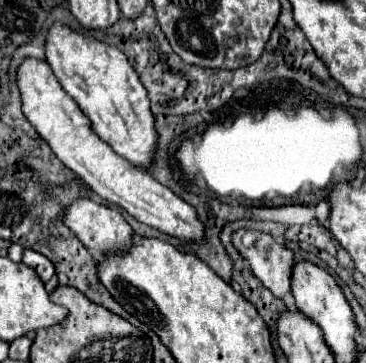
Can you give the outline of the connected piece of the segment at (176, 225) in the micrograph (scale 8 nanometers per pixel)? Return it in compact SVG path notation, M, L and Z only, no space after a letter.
M26 58L16 70L16 86L22 100L22 112L36 128L38 136L46 140L58 160L76 172L98 196L124 208L138 222L154 226L170 236L186 240L200 240L204 236L204 226L190 204L180 200L172 190L164 188L142 168L136 168L128 160L120 158L104 140L92 132L90 120L64 92L46 60Z

